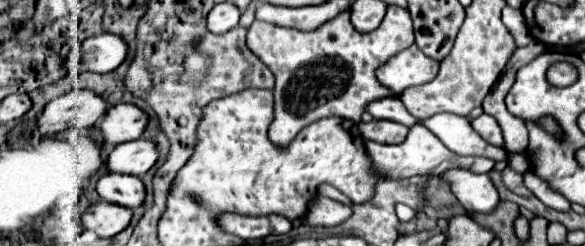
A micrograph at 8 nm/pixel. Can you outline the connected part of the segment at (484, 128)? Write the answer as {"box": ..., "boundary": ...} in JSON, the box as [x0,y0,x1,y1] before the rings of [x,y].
{"box":[471,114,505,148],"boundary":[[[481,114],[481,116],[473,118],[471,124],[473,124],[473,128],[475,128],[475,130],[477,130],[477,132],[487,140],[487,142],[505,148],[501,126],[497,124],[497,120],[493,120],[493,116],[489,116],[489,114]]]}

